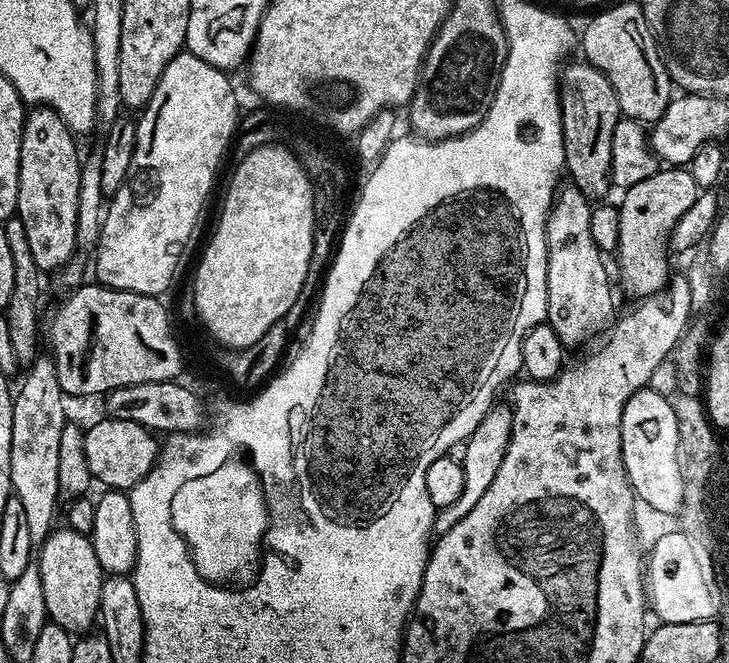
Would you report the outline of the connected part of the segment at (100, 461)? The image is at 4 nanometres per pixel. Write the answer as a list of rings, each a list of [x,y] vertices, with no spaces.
[[[105,418],[84,434],[86,460],[90,462],[93,481],[100,480],[108,490],[130,490],[152,471],[158,457],[158,440],[147,428],[132,420]]]

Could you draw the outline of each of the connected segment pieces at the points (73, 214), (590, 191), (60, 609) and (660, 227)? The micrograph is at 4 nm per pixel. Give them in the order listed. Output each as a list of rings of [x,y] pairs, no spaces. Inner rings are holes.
[[[36,106],[25,115],[22,142],[20,143],[20,189],[18,190],[16,211],[22,222],[22,226],[26,226],[26,239],[30,241],[30,254],[34,254],[34,262],[40,267],[41,273],[44,274],[55,273],[57,268],[68,263],[73,256],[77,255],[76,231],[78,230],[78,192],[80,190],[80,166],[82,163],[82,156],[81,153],[76,153],[76,140],[77,137],[68,129],[66,122],[62,122],[62,118],[53,108]]]
[[[583,58],[563,65],[560,74],[560,109],[564,135],[564,167],[571,187],[582,190],[589,201],[600,202],[612,188],[610,146],[614,142],[614,126],[622,119],[618,94],[610,86],[610,78]]]
[[[67,526],[58,528],[52,530],[45,538],[44,545],[41,546],[38,553],[47,619],[53,624],[62,626],[70,633],[84,634],[92,628],[90,627],[91,624],[95,625],[97,623],[100,615],[100,595],[102,594],[106,573],[100,567],[98,554],[94,554],[94,546],[88,536],[78,534],[73,528]]]
[[[664,166],[656,171],[650,178],[642,178],[642,182],[638,182],[638,186],[630,186],[623,189],[621,200],[618,200],[618,207],[620,209],[620,221],[618,222],[618,242],[616,243],[615,255],[620,256],[620,280],[618,276],[618,284],[625,288],[630,295],[636,296],[632,298],[643,298],[646,296],[653,296],[655,292],[663,292],[669,279],[670,271],[668,272],[668,256],[670,257],[670,237],[674,226],[678,222],[678,218],[682,218],[682,214],[686,214],[686,210],[690,210],[690,206],[694,206],[696,197],[698,195],[698,185],[696,179],[693,178],[691,171],[684,166]]]

